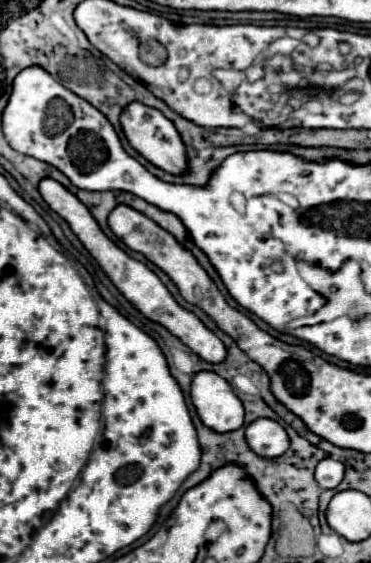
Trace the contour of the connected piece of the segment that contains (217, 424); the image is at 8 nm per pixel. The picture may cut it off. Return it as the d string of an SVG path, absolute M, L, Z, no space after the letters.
M199 371L193 377L191 401L201 421L217 433L235 431L243 425L243 405L227 379L213 371Z

